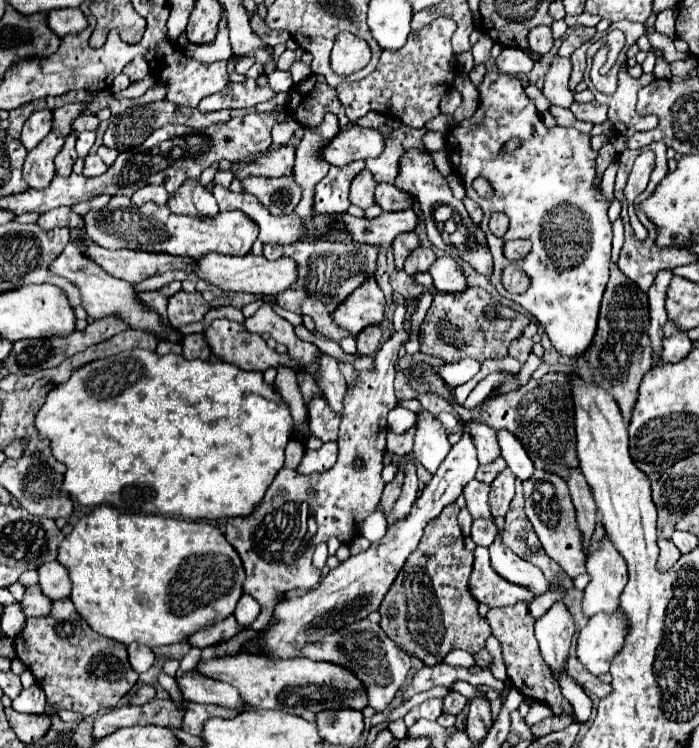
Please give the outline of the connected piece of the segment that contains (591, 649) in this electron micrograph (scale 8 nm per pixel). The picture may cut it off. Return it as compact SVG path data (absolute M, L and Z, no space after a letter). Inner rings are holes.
M620 611L612 615L596 613L592 619L588 619L586 627L578 635L576 643L578 661L592 675L608 673L614 653L618 653L618 649L622 647L624 629L626 619L620 617Z

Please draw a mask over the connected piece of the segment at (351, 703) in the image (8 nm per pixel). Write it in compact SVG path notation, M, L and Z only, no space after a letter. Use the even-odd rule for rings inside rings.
M238 653L234 657L200 661L198 671L224 681L238 689L240 697L250 707L278 709L292 715L304 715L306 711L320 713L324 709L356 709L362 711L368 705L368 693L360 679L342 665L326 661L312 661L308 657L296 657L292 661L268 661L266 657Z

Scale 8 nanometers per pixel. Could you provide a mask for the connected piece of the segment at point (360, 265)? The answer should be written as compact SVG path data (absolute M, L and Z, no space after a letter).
M318 241L318 243L290 243L290 245L264 245L266 259L292 257L298 261L298 283L276 295L276 303L298 315L310 315L316 323L316 331L326 339L340 343L348 333L330 319L330 311L338 307L356 287L360 287L376 271L376 245L366 243L338 243L338 241Z

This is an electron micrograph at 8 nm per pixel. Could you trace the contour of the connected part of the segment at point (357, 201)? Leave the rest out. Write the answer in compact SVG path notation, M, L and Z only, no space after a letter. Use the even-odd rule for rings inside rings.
M362 169L362 173L358 173L358 177L352 181L352 189L350 189L350 201L352 205L358 205L360 209L368 209L372 207L374 201L374 191L376 191L376 179L372 177L372 173L368 173L368 169Z

